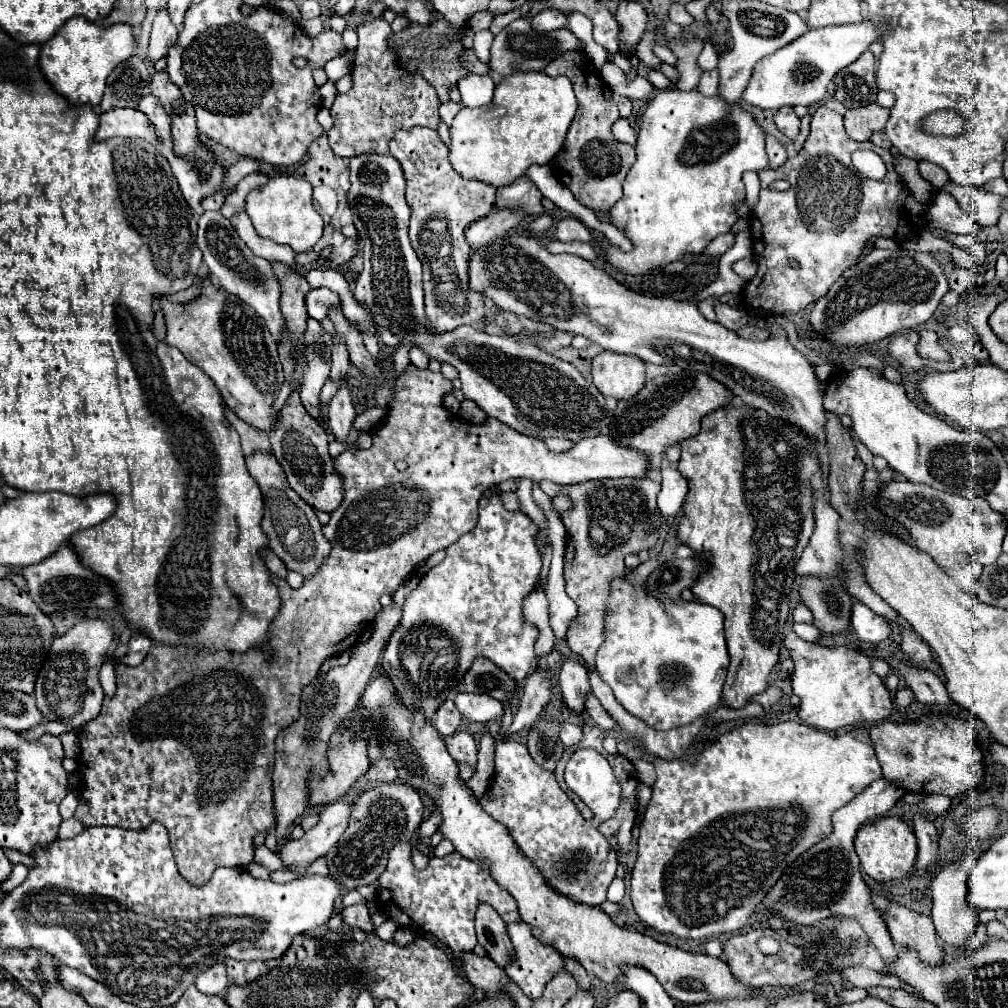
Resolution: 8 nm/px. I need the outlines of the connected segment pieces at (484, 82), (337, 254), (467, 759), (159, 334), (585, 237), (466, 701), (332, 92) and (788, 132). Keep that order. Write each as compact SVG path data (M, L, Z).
M469 74L459 80L459 92L461 92L461 102L463 106L477 108L477 106L487 106L493 100L493 78L491 76L475 76Z
M347 238L341 246L335 246L335 248L331 250L329 260L331 260L331 262L335 262L335 264L339 266L339 264L343 264L343 262L351 260L351 256L355 254L355 248L357 248L357 244L355 244L353 240L349 240L349 238Z
M455 732L455 736L445 738L445 744L455 762L467 764L471 768L477 764L477 744L469 732Z
M161 310L155 312L155 320L153 320L153 328L151 330L153 330L153 336L157 340L165 338L165 320L163 320L163 312Z
M565 218L565 220L561 220L557 224L557 240L561 240L561 242L581 240L585 244L593 244L595 242L591 230L587 226L583 226L579 220L573 220L573 218Z
M457 694L455 706L463 714L463 718L471 722L489 722L503 716L503 704L491 696L473 696L473 694Z
M327 80L327 82L325 82L321 88L319 88L319 94L321 94L321 98L323 98L323 106L325 106L325 108L329 108L329 106L333 104L335 96L337 96L335 84L333 84L331 80Z
M785 106L785 108L781 108L777 114L775 114L775 126L779 128L779 132L781 134L785 134L787 138L797 138L797 134L799 134L799 118L797 118L797 114L793 112L793 108L789 108L789 106Z

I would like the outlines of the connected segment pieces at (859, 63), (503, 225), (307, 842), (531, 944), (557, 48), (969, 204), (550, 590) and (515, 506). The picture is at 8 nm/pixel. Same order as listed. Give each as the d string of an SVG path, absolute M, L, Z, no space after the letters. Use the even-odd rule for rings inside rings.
M869 50L835 76L835 98L849 110L875 102L875 56Z
M497 210L487 214L483 220L477 220L465 230L465 240L471 246L471 250L487 248L503 234L509 234L513 228L519 226L523 220L521 212L509 212L509 210Z
M337 800L325 806L325 810L319 814L317 826L307 830L303 838L289 838L281 848L277 848L285 870L303 874L311 862L315 862L319 856L325 856L345 832L349 824L349 814L351 802L345 800Z
M515 922L515 924L507 924L507 934L513 942L513 958L507 962L505 972L507 976L511 976L511 980L515 980L515 984L519 984L519 988L529 996L529 998L539 998L543 994L545 984L559 972L563 970L563 958L559 952L555 952L555 948L549 948L547 944L543 944L537 936L533 936L531 926L527 926L525 922Z
M519 18L513 20L495 36L495 42L491 46L489 68L499 76L507 76L515 70L543 70L551 60L555 60L555 56L563 56L563 52L583 52L581 40L569 28L559 28L553 32L539 34L533 32L527 18Z
M947 182L941 188L945 194L953 196L957 200L957 204L981 226L991 226L997 224L999 218L999 202L1003 200L1003 196L999 194L991 194L983 188L973 188L973 186L959 186L953 182Z
M551 566L549 576L547 576L547 586L545 586L545 596L549 600L549 616L551 616L551 628L555 636L565 638L567 626L577 614L575 602L567 596L565 584L563 584L563 568Z
M499 492L499 498L507 512L521 512L521 504L519 504L519 498L515 492Z

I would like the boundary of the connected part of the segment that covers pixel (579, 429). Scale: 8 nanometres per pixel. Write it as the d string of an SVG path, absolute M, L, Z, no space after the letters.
M361 154L349 160L351 170L351 188L349 188L349 208L353 212L355 228L359 232L363 262L365 268L359 274L353 296L357 302L365 304L375 320L381 320L381 326L387 330L401 330L401 340L409 338L415 346L419 346L429 358L439 360L441 364L451 364L459 372L461 390L467 400L477 402L477 406L491 418L501 420L503 424L515 428L521 434L535 438L565 438L571 442L579 442L587 436L601 434L603 426L611 422L611 410L607 408L605 396L589 384L581 372L569 362L547 354L541 346L537 346L535 336L493 336L483 330L475 330L473 326L459 326L445 334L435 334L431 322L425 314L423 302L423 286L421 286L421 262L409 242L409 206L405 202L405 178L399 162L385 154Z

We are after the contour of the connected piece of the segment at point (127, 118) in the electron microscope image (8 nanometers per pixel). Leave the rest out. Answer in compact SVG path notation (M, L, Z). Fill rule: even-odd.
M113 108L111 112L101 114L101 124L99 124L99 132L95 134L95 140L105 140L113 136L143 138L149 144L159 146L159 138L155 136L151 122L137 108Z

